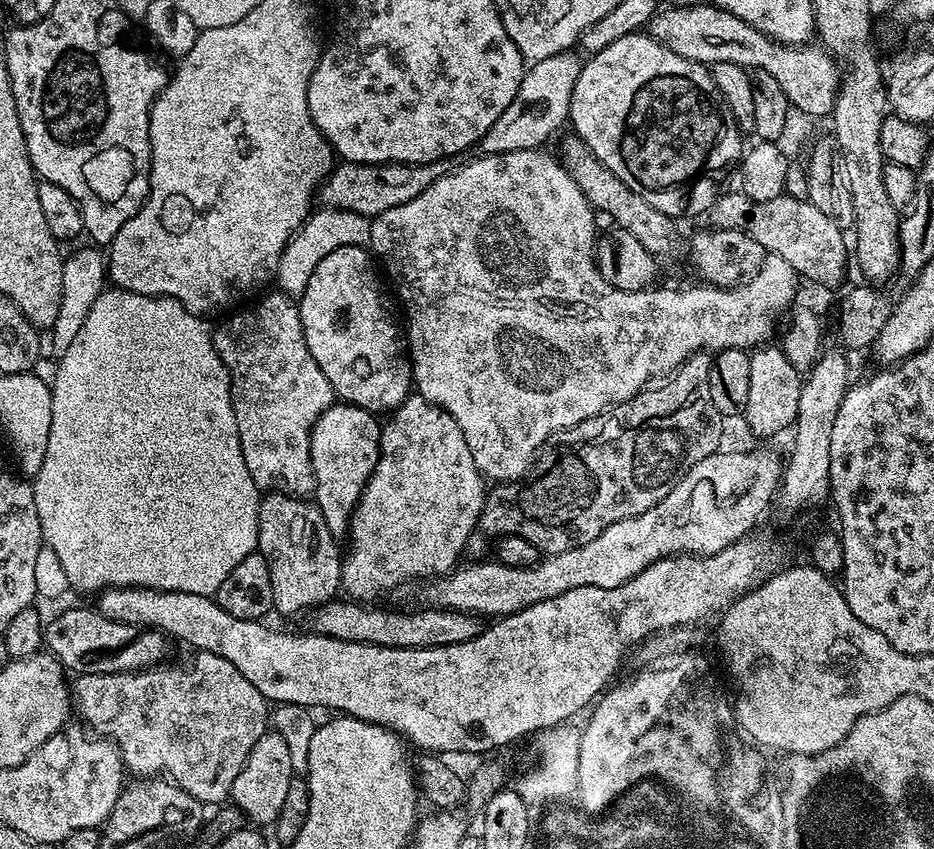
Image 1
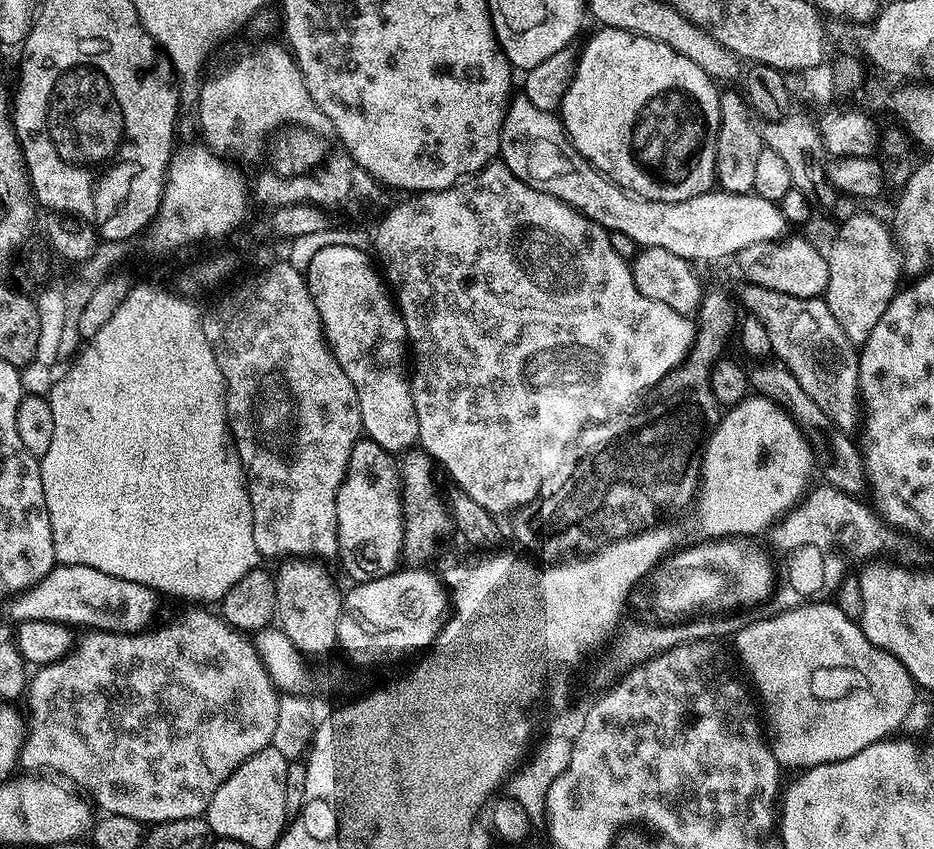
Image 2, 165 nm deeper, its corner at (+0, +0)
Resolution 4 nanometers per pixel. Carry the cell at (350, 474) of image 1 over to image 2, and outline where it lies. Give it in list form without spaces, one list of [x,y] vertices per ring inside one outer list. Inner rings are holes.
[[[361,438],[350,454],[348,469],[336,499],[338,561],[353,581],[377,580],[397,571],[404,550],[404,498],[400,465],[378,442]]]

